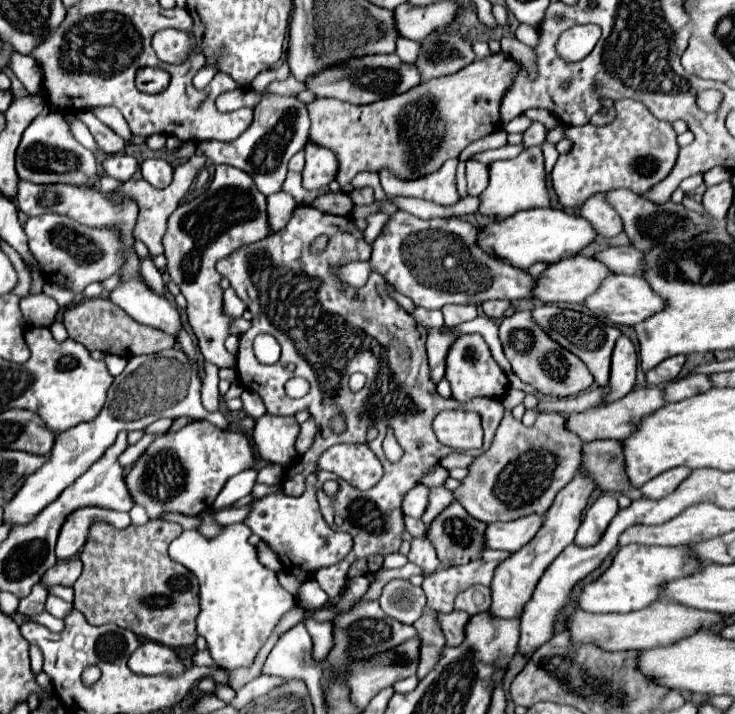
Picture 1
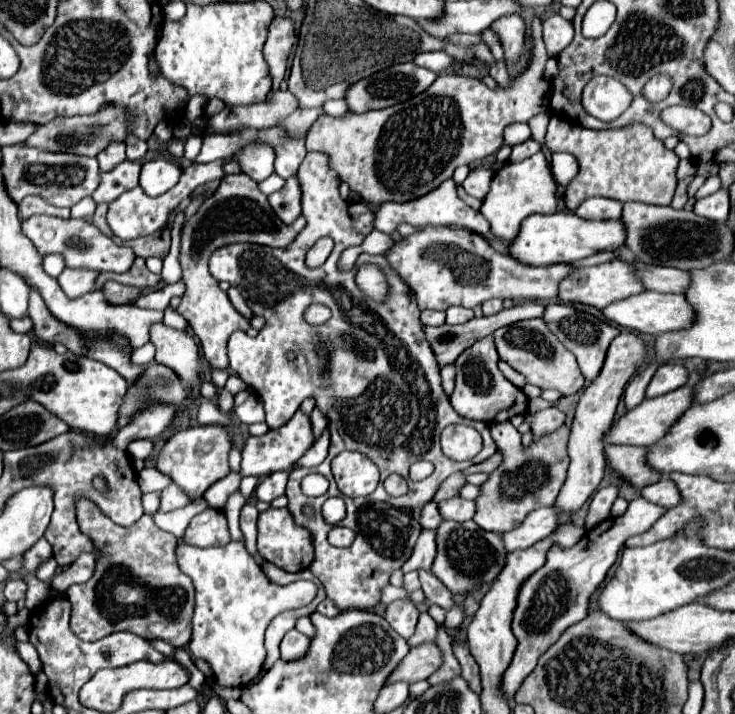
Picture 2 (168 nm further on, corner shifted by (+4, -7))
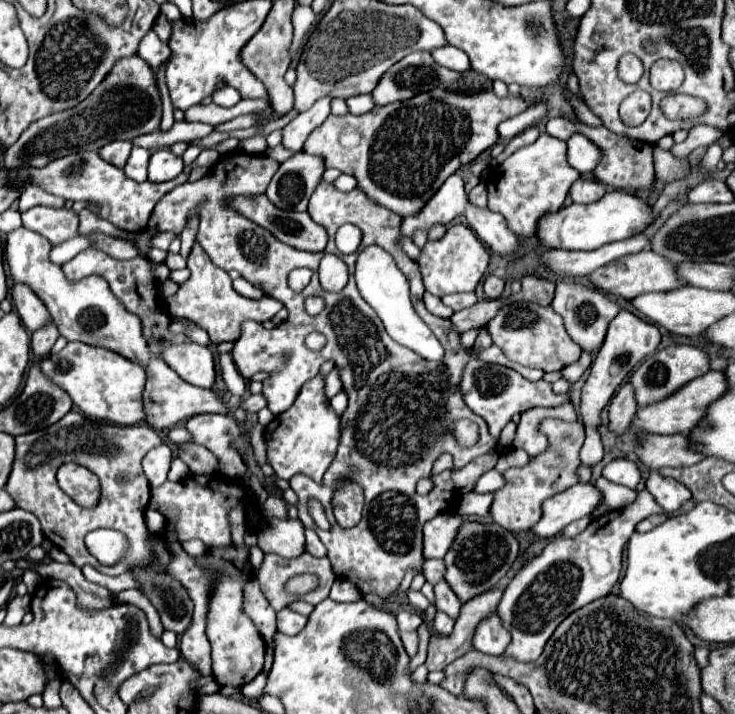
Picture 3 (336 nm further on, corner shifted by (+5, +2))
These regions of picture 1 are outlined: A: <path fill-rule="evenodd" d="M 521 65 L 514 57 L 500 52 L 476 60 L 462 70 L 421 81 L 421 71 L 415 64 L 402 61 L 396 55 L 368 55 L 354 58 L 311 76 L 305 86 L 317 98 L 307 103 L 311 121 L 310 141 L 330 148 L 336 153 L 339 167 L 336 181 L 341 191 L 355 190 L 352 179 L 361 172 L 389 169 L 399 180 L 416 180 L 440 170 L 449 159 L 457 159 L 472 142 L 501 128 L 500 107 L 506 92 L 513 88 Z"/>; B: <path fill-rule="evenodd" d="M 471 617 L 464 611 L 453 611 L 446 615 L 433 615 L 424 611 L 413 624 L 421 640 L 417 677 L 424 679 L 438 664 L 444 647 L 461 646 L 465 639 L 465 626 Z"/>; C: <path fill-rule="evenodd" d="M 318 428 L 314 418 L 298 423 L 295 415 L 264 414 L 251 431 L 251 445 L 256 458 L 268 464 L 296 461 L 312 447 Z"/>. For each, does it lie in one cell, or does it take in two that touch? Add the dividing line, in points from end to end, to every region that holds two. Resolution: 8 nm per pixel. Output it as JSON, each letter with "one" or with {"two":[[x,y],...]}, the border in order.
{"A":{"two":[[421,83],[402,93],[378,99],[368,104],[353,104],[329,97],[317,97]]},"B":{"two":[[437,615],[436,619],[443,631],[447,645]]},"C":{"two":[[301,425],[294,443],[298,455]]}}

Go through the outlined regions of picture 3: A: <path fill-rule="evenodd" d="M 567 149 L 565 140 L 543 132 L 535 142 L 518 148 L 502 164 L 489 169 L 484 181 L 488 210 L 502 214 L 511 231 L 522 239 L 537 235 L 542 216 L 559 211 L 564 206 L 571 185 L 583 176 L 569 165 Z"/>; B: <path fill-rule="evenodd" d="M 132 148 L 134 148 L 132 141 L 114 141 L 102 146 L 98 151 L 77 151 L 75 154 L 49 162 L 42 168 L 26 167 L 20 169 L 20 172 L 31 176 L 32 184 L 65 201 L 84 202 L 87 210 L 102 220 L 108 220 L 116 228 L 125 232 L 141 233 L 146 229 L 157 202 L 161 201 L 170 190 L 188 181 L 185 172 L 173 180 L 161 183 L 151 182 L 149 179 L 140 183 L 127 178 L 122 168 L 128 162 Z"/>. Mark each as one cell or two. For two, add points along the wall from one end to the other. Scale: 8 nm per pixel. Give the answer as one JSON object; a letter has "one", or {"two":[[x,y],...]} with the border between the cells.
{"A":"one","B":{"two":[[98,151],[104,159],[121,168]]}}

